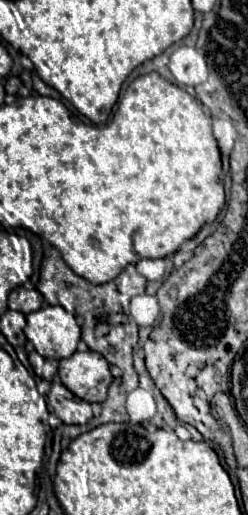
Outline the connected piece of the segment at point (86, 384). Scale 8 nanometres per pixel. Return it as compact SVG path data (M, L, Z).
M92 350L74 352L70 358L60 360L60 364L58 364L58 376L60 376L62 384L64 384L72 394L76 394L78 398L88 400L88 402L104 402L104 400L106 400L108 386L110 386L110 382L112 382L112 374L110 374L110 364L108 364L108 360L106 360L102 354L92 352Z

